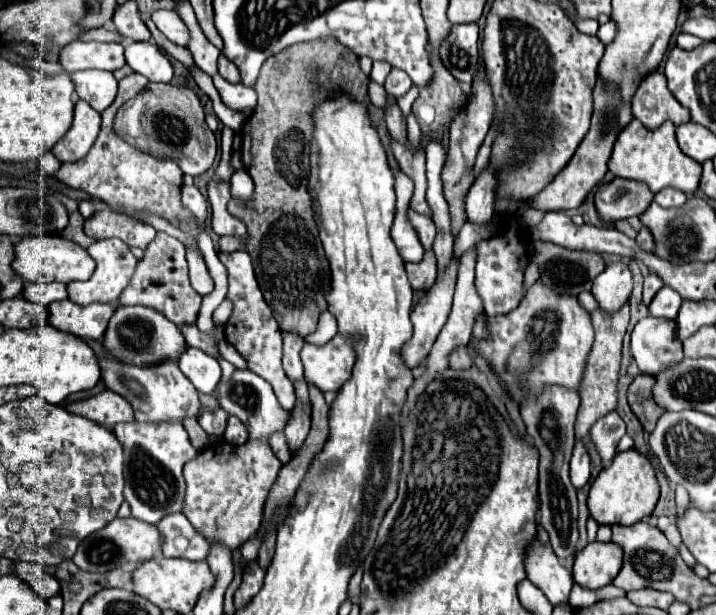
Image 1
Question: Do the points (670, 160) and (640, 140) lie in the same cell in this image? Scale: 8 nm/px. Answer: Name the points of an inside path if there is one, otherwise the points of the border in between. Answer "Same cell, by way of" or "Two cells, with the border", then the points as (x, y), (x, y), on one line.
Same cell, by way of (655, 148)

